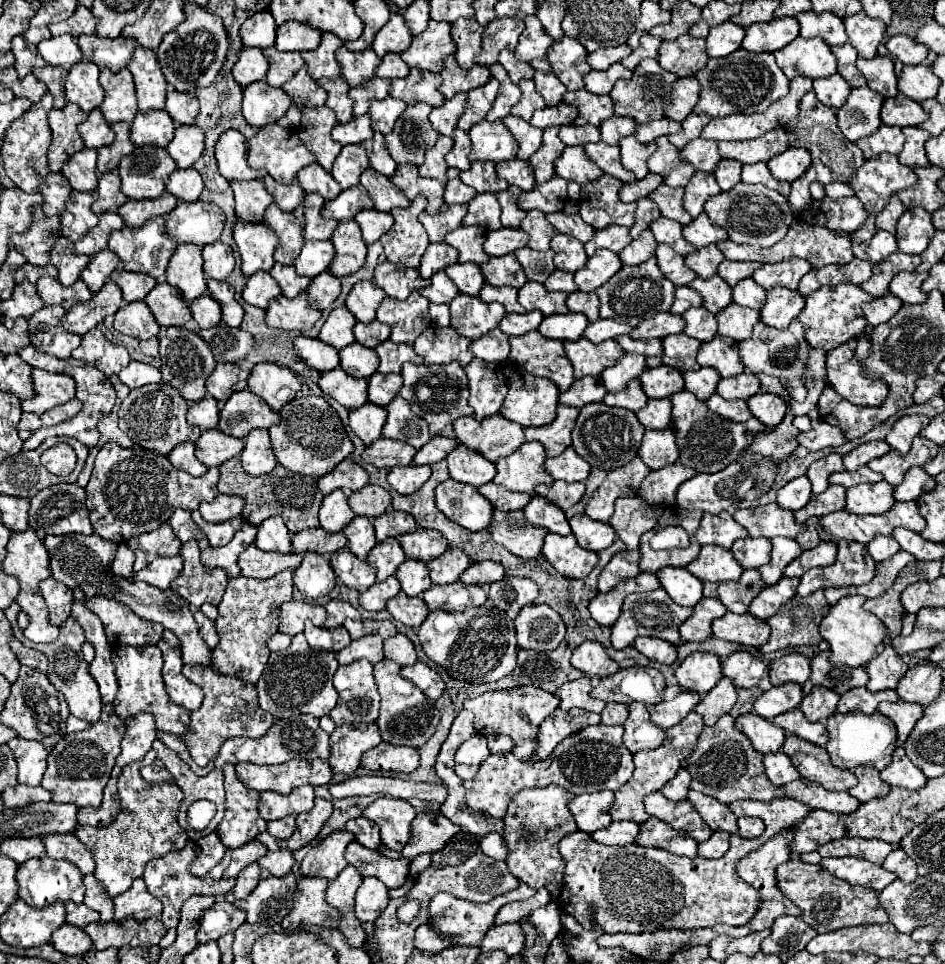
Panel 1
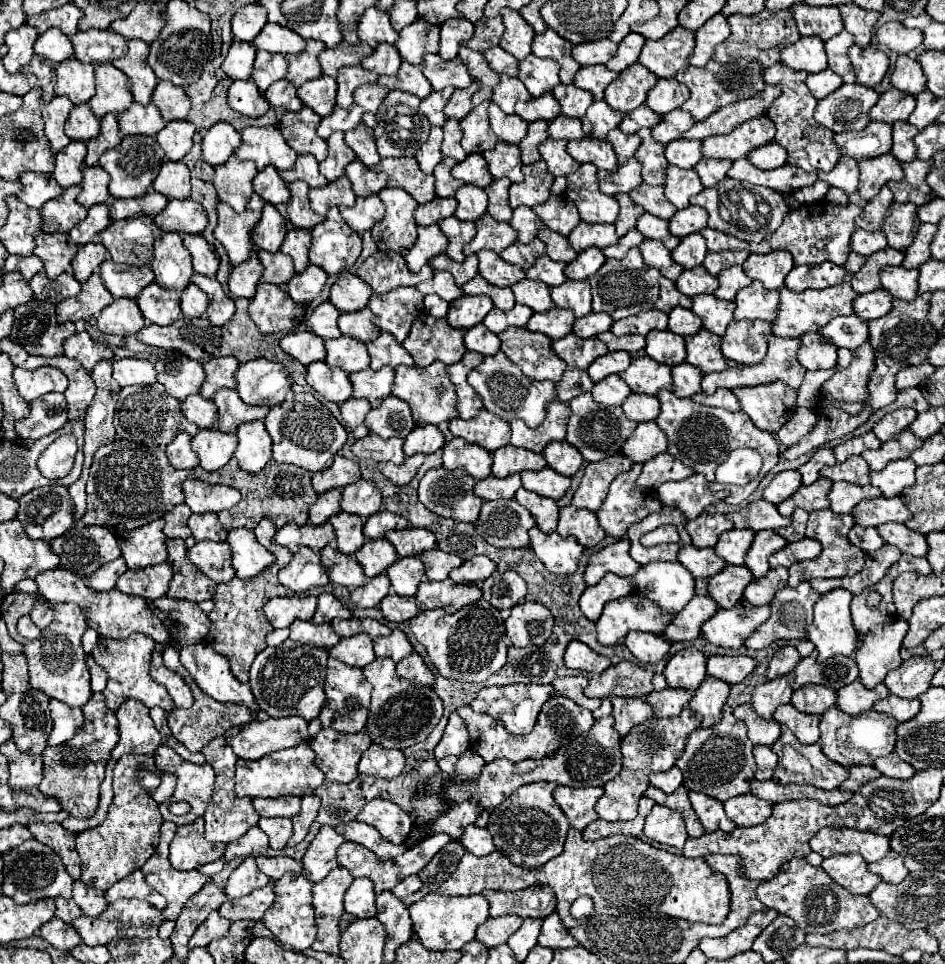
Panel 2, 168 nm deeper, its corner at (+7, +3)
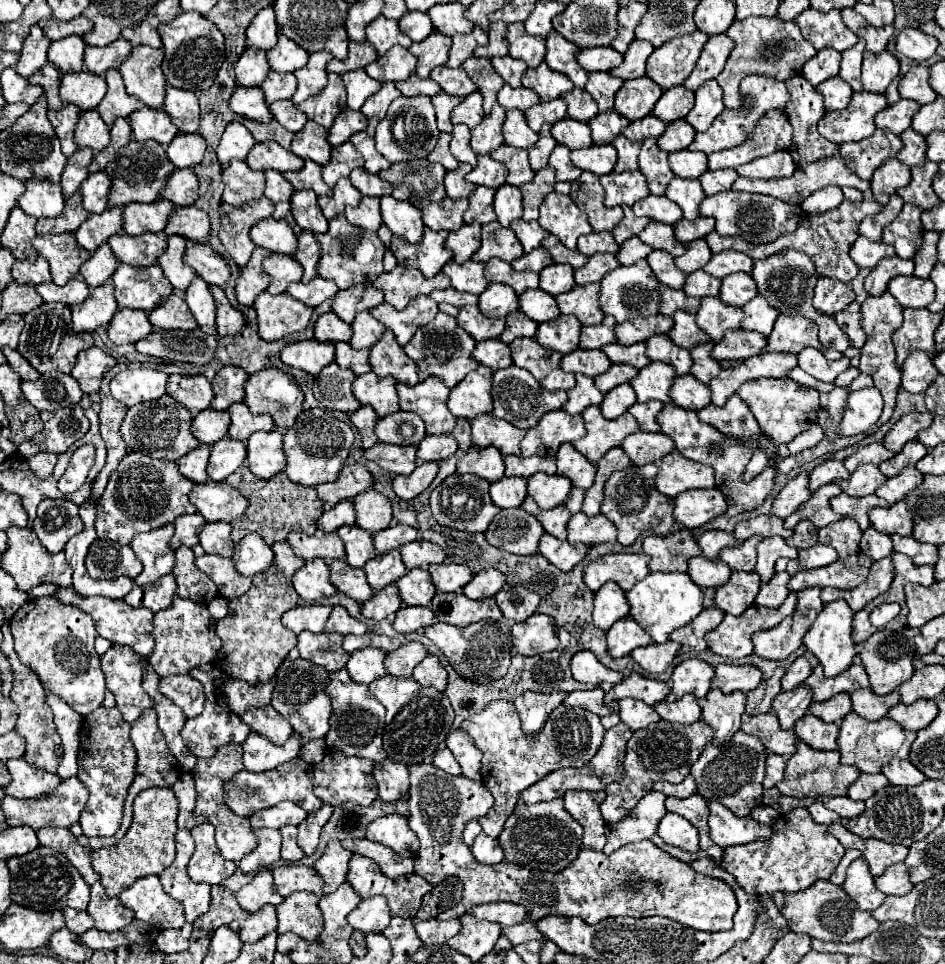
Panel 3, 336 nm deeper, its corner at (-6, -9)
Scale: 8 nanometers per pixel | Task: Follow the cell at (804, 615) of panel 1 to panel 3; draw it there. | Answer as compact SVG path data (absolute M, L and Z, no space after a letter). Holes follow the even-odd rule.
M808 588L798 592L798 604L792 616L780 626L764 630L752 636L754 654L766 660L784 660L802 646L802 638L824 608L820 600L820 588Z

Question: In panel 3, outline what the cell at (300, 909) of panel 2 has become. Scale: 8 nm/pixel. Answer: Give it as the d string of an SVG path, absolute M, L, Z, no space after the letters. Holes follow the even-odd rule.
M292 892L278 904L278 934L294 932L306 942L314 942L322 928L324 918L318 908L320 896L310 892Z

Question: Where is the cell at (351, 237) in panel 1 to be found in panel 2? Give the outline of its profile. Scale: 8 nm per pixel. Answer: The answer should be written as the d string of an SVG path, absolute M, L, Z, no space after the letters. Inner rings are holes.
M331 208L325 222L311 230L311 236L309 260L327 274L339 274L351 268L361 254L361 236L341 218L339 208Z

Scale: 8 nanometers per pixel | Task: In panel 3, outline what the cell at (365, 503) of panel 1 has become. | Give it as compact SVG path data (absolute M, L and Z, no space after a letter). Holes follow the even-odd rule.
M374 488L358 494L354 500L354 510L356 510L356 524L372 534L384 530L390 526L392 520L392 504L390 500L376 492Z

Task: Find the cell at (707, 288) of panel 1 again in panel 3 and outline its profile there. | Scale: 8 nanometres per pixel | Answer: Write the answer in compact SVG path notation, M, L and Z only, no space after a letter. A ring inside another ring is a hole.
M696 270L694 274L688 276L684 292L688 296L696 296L696 298L704 298L704 296L718 296L720 292L720 280L716 280L710 274L704 274L702 270Z

